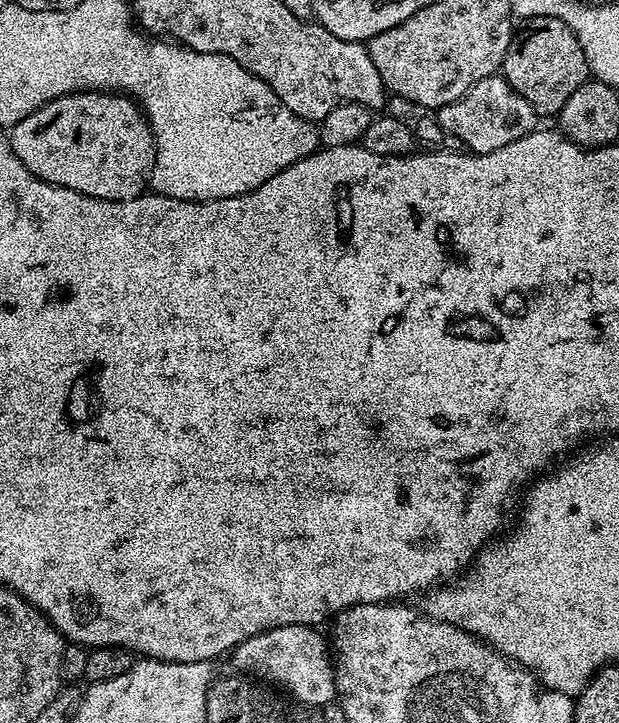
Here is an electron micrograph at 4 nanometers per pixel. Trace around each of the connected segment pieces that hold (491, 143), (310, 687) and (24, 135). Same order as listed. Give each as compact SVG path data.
M500 74L482 78L482 82L474 82L474 86L470 86L462 98L435 109L435 114L436 122L445 134L453 141L457 140L460 143L457 145L477 156L502 150L502 146L510 146L510 142L518 142L518 138L538 128L534 106L530 106L530 102L526 102L526 98L511 88Z
M291 624L278 626L265 632L254 634L254 638L246 638L246 642L232 649L230 659L237 668L237 673L248 673L257 681L270 680L281 684L293 701L301 704L322 706L336 700L336 673L329 645L319 636L315 627L307 624Z
M72 92L69 96L59 96L43 104L34 114L22 118L22 122L15 124L10 130L12 152L34 173L37 180L44 180L48 184L56 184L59 188L69 188L78 194L86 194L103 200L133 200L135 196L145 195L150 184L150 177L154 173L154 158L156 157L156 143L152 137L152 127L148 118L138 107L135 100L124 94L114 92Z

